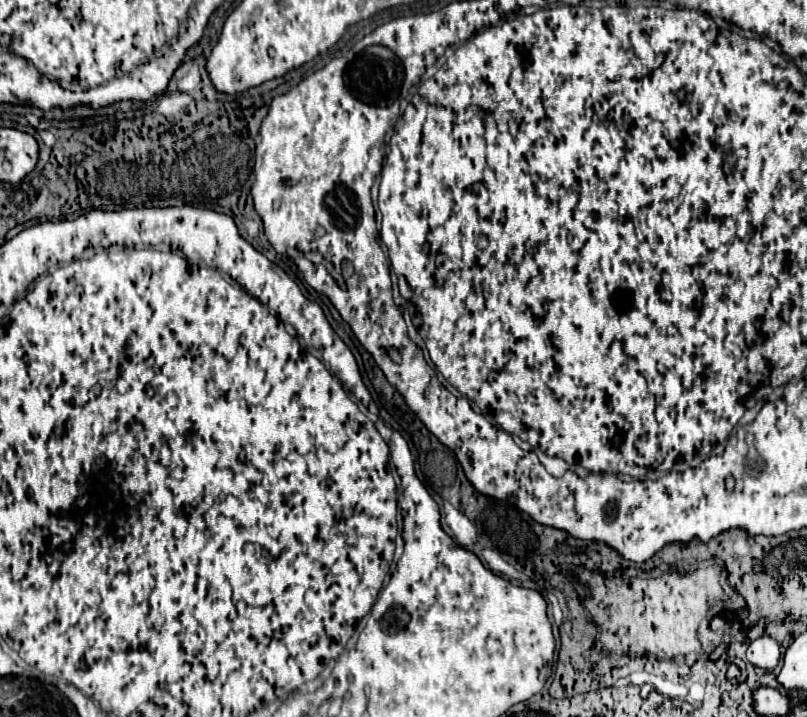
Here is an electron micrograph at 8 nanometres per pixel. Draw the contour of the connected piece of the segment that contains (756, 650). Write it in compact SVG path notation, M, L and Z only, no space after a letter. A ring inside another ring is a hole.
M762 635L758 639L754 639L746 651L746 659L748 663L752 663L758 669L764 671L774 671L780 663L780 643L770 637L770 635Z

